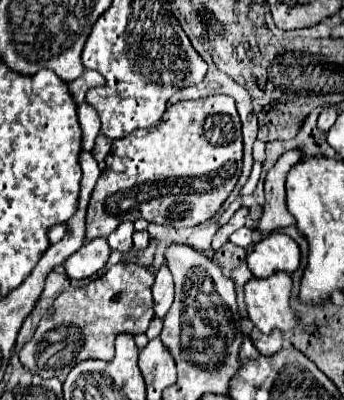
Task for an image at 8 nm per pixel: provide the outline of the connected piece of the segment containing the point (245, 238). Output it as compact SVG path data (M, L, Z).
M240 228L240 230L232 232L230 242L236 244L236 246L242 246L242 248L248 248L248 246L254 242L254 240L252 240L252 230L248 230L248 228Z

